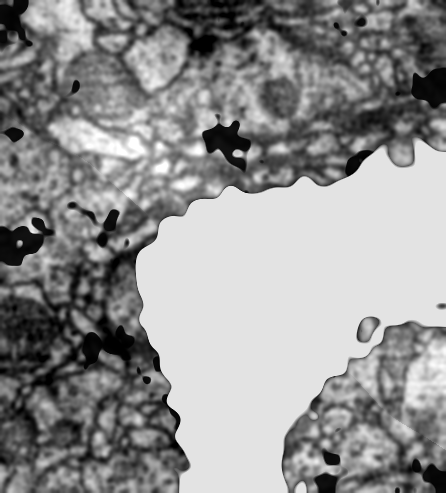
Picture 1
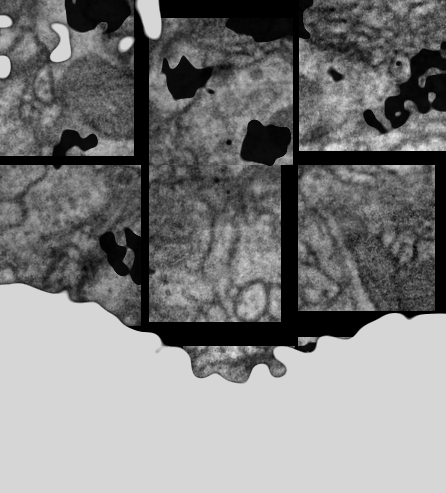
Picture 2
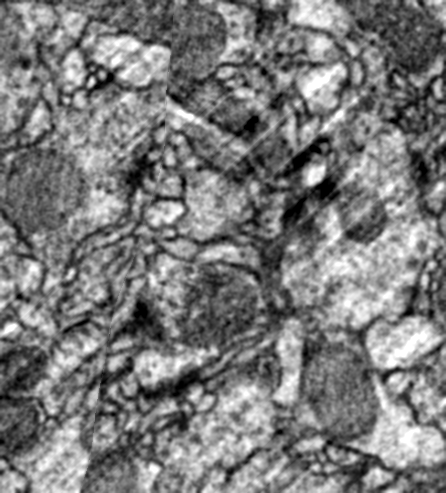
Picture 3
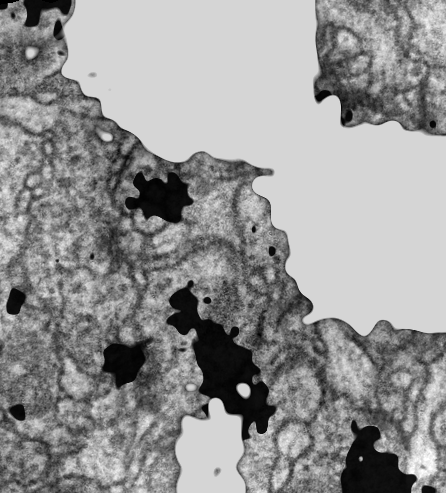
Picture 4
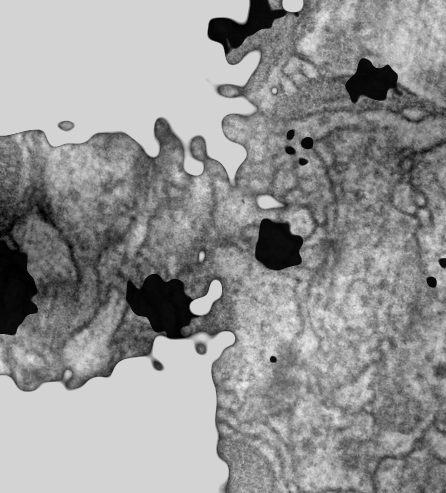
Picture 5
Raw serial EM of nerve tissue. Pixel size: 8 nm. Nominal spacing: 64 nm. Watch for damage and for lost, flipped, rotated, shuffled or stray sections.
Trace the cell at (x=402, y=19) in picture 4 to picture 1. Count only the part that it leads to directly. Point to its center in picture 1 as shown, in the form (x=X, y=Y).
(x=375, y=21)

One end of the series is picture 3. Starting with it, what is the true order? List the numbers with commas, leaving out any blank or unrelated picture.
3, 2, 1, 5, 4

